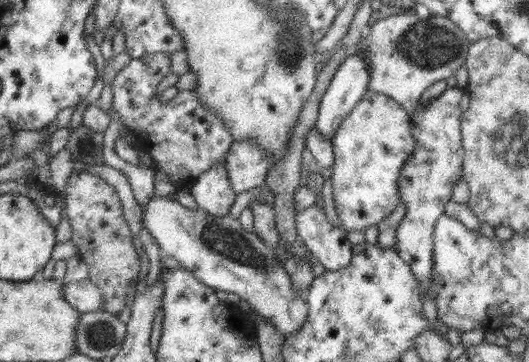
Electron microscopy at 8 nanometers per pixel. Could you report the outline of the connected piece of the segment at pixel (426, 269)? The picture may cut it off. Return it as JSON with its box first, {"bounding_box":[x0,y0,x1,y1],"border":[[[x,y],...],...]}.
{"bounding_box":[395,87,465,300],"border":[[[448,87],[441,96],[437,96],[435,100],[429,101],[429,104],[419,104],[415,114],[410,114],[411,118],[411,134],[415,139],[415,150],[413,154],[407,158],[407,162],[403,164],[398,178],[398,194],[400,194],[400,202],[405,205],[407,212],[399,224],[396,231],[397,244],[395,250],[399,253],[407,266],[413,271],[417,280],[421,280],[425,285],[425,290],[429,298],[434,300],[434,290],[432,286],[432,266],[433,266],[433,232],[437,220],[444,214],[445,204],[451,201],[455,183],[463,176],[463,158],[464,149],[462,146],[461,134],[461,118],[463,112],[460,108],[460,102],[465,90],[457,87]]]}

